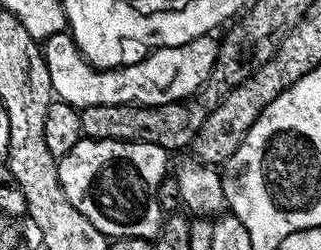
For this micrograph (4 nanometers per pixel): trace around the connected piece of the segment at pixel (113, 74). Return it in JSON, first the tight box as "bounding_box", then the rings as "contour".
{"bounding_box":[42,33,219,106],"contour":[[[70,33],[49,36],[42,43],[43,59],[49,68],[49,80],[54,97],[70,106],[93,104],[129,104],[130,106],[164,106],[194,98],[203,89],[213,72],[219,42],[211,34],[189,40],[180,46],[161,46],[152,49],[140,62],[101,70],[83,57]]]}

